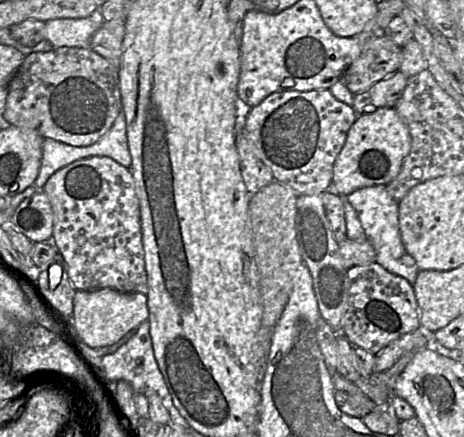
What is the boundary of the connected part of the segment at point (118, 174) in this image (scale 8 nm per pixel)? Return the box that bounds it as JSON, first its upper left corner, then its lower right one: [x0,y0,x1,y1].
[43,156,148,293]

